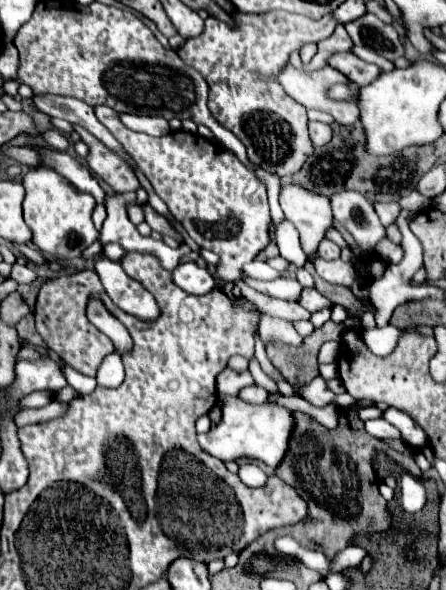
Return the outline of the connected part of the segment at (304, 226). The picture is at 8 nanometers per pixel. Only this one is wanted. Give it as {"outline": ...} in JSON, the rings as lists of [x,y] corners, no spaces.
{"outline":[[[298,183],[282,185],[280,205],[284,215],[296,225],[306,253],[316,251],[318,243],[324,239],[328,227],[332,227],[332,211],[328,207],[328,197],[304,189]]]}

